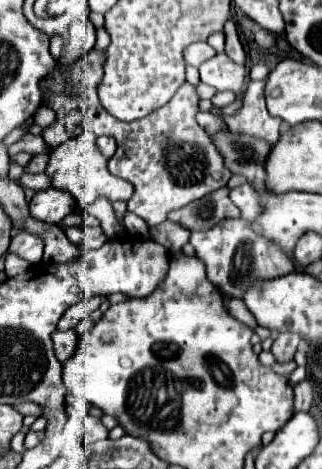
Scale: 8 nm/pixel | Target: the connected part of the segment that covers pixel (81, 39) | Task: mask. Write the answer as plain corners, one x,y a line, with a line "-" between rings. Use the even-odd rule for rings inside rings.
84,18
76,24
72,24
68,28
68,42
64,46
64,58
66,64
74,62
76,58
80,58
82,54
86,54
90,48
94,48
96,44
96,28
92,24
90,18

